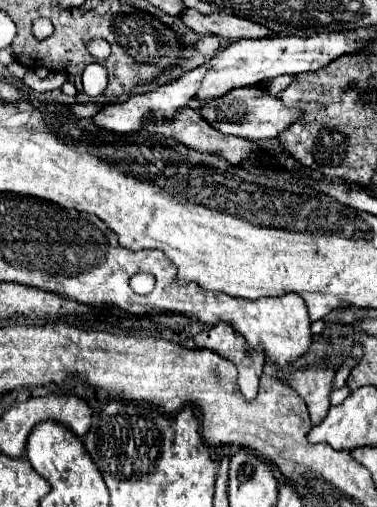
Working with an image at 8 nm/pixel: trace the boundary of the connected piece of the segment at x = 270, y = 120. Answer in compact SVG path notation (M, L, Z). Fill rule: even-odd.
M241 87L241 89L229 91L227 95L205 103L199 109L199 113L203 115L203 119L207 119L221 133L243 137L243 139L277 137L287 127L291 127L291 123L303 119L303 111L297 111L297 107L293 107L293 109L283 107L283 101L279 97L273 97L259 87Z

